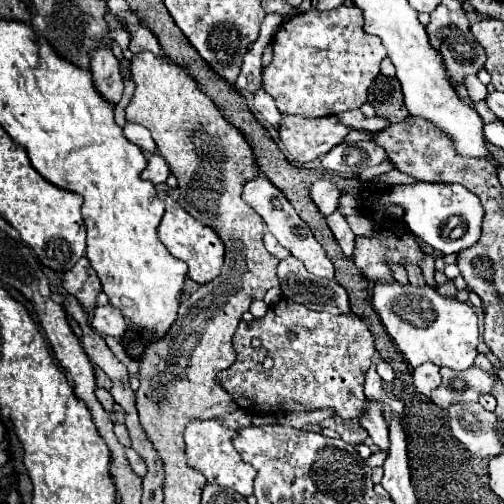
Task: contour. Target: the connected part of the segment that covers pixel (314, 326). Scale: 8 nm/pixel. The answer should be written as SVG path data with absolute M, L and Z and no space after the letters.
M282 298L278 304L268 306L264 318L238 324L234 334L236 362L218 374L220 386L234 398L234 402L248 412L314 412L322 408L332 408L334 416L342 420L360 420L366 410L364 396L364 374L372 364L376 354L374 336L368 326L356 314L334 316L330 312L312 312L304 304Z

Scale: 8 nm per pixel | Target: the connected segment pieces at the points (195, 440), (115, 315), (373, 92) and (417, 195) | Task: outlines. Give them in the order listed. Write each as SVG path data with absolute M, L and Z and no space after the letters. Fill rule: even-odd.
M194 420L194 422L190 422L186 432L184 432L188 466L194 466L194 470L202 472L210 484L220 484L224 488L232 488L232 490L240 492L242 496L250 496L256 470L250 464L246 464L242 460L242 456L234 450L234 446L230 442L232 434L234 434L234 430L220 426L218 420L204 420L204 422Z
M112 304L106 306L98 306L94 312L94 320L92 320L92 328L98 334L104 336L114 336L120 338L126 332L126 318L120 314L120 310L116 310Z
M378 74L368 90L368 102L376 108L378 116L388 118L390 122L402 122L408 116L398 78Z
M416 182L408 186L400 184L392 186L390 192L384 198L380 198L380 202L400 204L404 208L404 222L408 224L408 228L442 254L458 254L460 250L474 246L482 232L482 216L484 216L482 204L470 190L466 190L460 184L430 184L430 182ZM452 216L458 216L462 220L448 220Z

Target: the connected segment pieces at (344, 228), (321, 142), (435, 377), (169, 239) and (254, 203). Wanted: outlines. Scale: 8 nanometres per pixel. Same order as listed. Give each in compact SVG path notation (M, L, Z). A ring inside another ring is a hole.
M336 210L334 214L330 214L330 216L326 218L326 222L328 222L328 226L330 226L330 230L332 230L338 246L340 246L342 252L346 254L346 258L352 258L352 256L354 256L354 238L356 238L356 236L354 236L354 232L350 230L346 218Z
M284 114L282 120L280 120L280 126L278 126L280 140L284 142L286 150L292 154L292 158L298 160L298 162L312 162L312 160L322 158L336 144L340 144L346 138L348 132L350 132L350 128L346 128L344 124L340 124L336 116L322 116L322 118L310 120L310 118L304 118L304 116Z
M424 362L424 366L418 366L416 370L412 370L414 376L414 386L420 394L430 396L430 392L440 386L440 368L432 366L432 362Z
M170 196L166 198L166 212L158 226L158 238L170 250L172 256L176 256L188 264L188 278L192 278L194 282L206 284L220 274L222 264L224 264L222 240L216 236L216 232L210 226L194 220L186 210L182 210L180 204Z
M258 174L256 180L244 182L242 188L244 188L244 192L242 192L244 202L246 202L252 210L256 210L256 212L262 216L262 220L264 220L266 226L268 226L268 232L270 232L284 248L288 248L290 254L292 254L294 258L298 258L298 260L308 268L308 272L312 272L312 274L316 274L316 276L320 276L320 278L330 278L330 280L332 280L332 278L334 278L334 264L328 260L324 248L314 240L312 232L308 230L308 224L296 214L294 206L286 200L286 196L284 196L272 182L268 182L268 178L264 178L262 174Z

